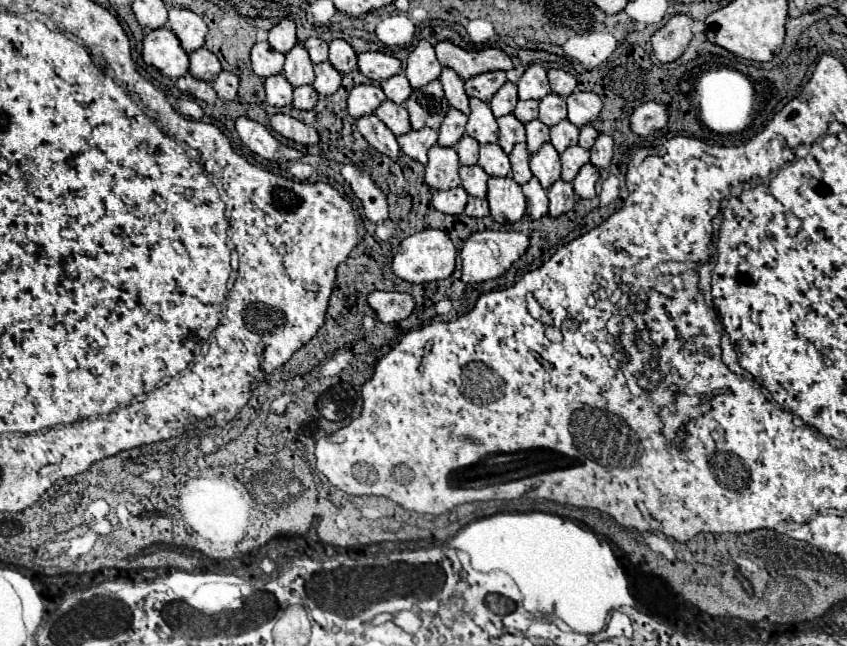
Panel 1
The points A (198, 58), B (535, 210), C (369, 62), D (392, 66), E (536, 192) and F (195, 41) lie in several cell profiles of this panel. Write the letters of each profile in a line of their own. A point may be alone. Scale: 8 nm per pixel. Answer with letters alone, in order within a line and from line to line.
A
B E
C D
F

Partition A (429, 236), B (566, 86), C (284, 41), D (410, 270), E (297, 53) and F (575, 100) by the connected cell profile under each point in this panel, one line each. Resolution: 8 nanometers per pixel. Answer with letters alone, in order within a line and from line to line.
A D
B
C
E
F

